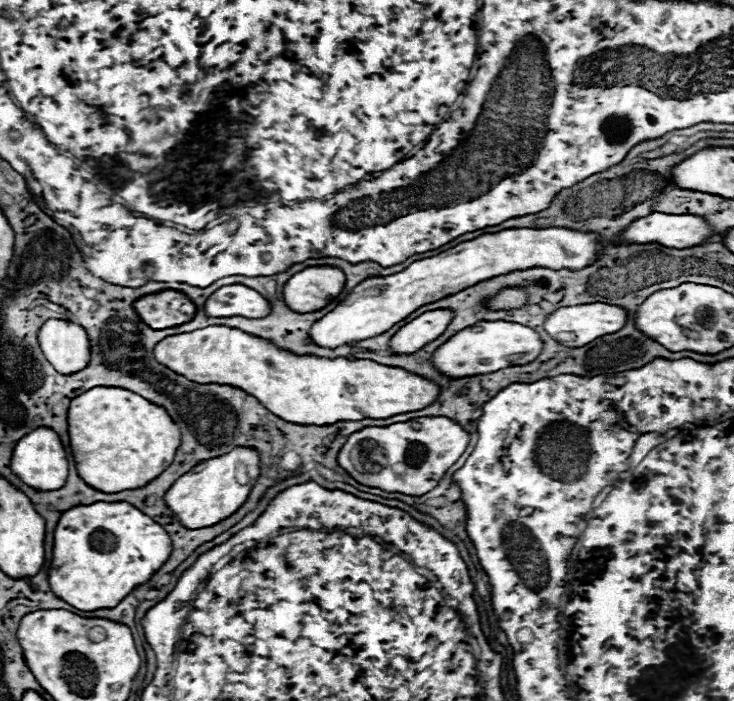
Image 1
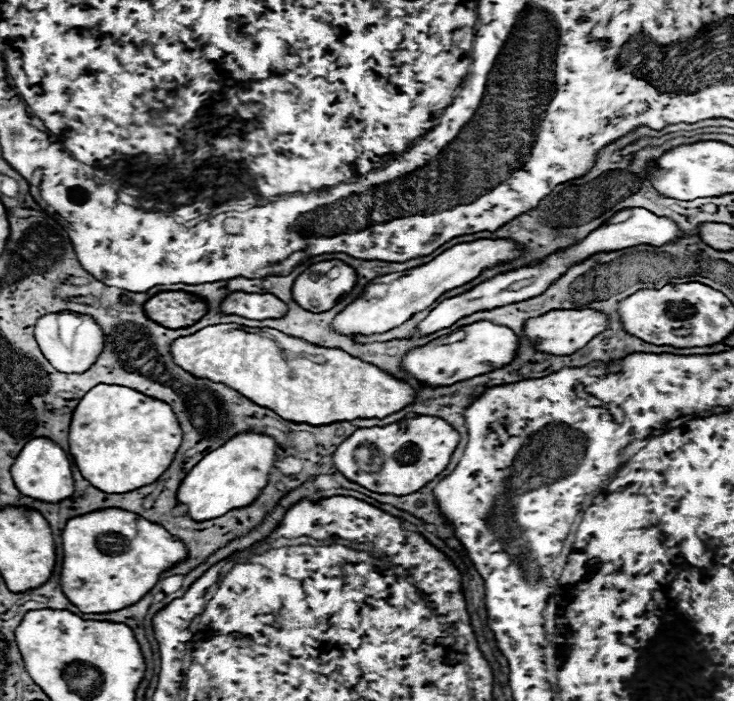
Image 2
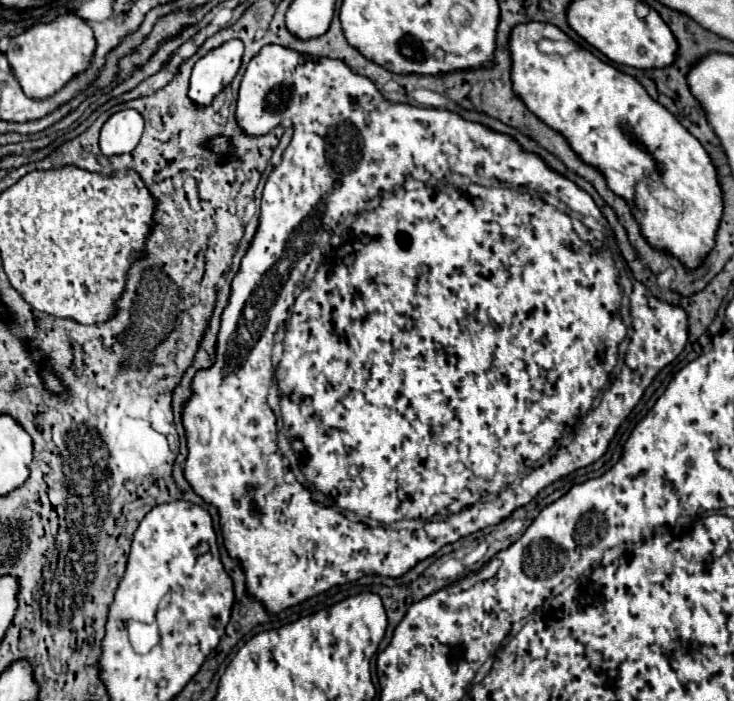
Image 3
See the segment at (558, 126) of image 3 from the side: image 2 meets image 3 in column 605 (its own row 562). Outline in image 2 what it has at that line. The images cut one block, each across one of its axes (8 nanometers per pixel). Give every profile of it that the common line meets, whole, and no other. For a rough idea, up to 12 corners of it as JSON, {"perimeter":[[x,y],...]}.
{"perimeter":[[120,508],[68,520],[60,588],[116,612],[186,558],[166,528]]}

